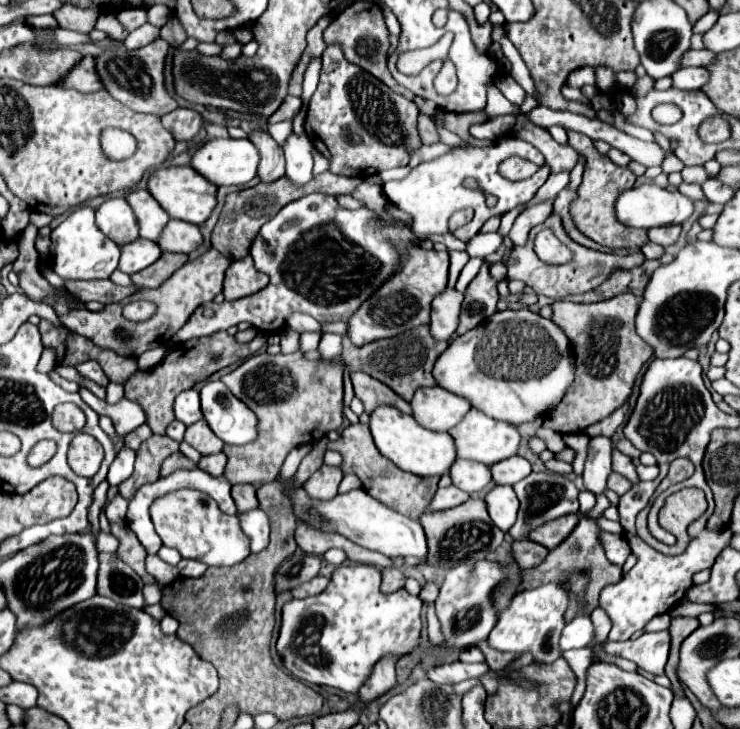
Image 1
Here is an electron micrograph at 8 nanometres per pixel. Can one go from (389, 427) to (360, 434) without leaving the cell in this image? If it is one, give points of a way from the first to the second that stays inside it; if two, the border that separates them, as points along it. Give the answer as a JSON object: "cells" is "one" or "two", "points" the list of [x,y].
{"cells":"two","points":[[368,425],[378,451],[392,461],[396,467],[420,477],[441,476]]}

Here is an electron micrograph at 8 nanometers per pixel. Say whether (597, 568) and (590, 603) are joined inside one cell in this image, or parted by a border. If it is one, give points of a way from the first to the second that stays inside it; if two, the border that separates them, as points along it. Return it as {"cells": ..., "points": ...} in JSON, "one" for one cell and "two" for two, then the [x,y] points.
{"cells":"one","points":[[595,586]]}

